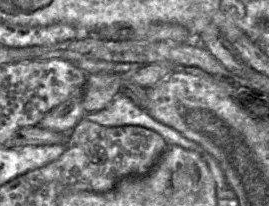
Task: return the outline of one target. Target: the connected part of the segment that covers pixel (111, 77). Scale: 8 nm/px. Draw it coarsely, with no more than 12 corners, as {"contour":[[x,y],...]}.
{"contour":[[115,73],[87,75],[86,113],[105,109],[120,93]]}

